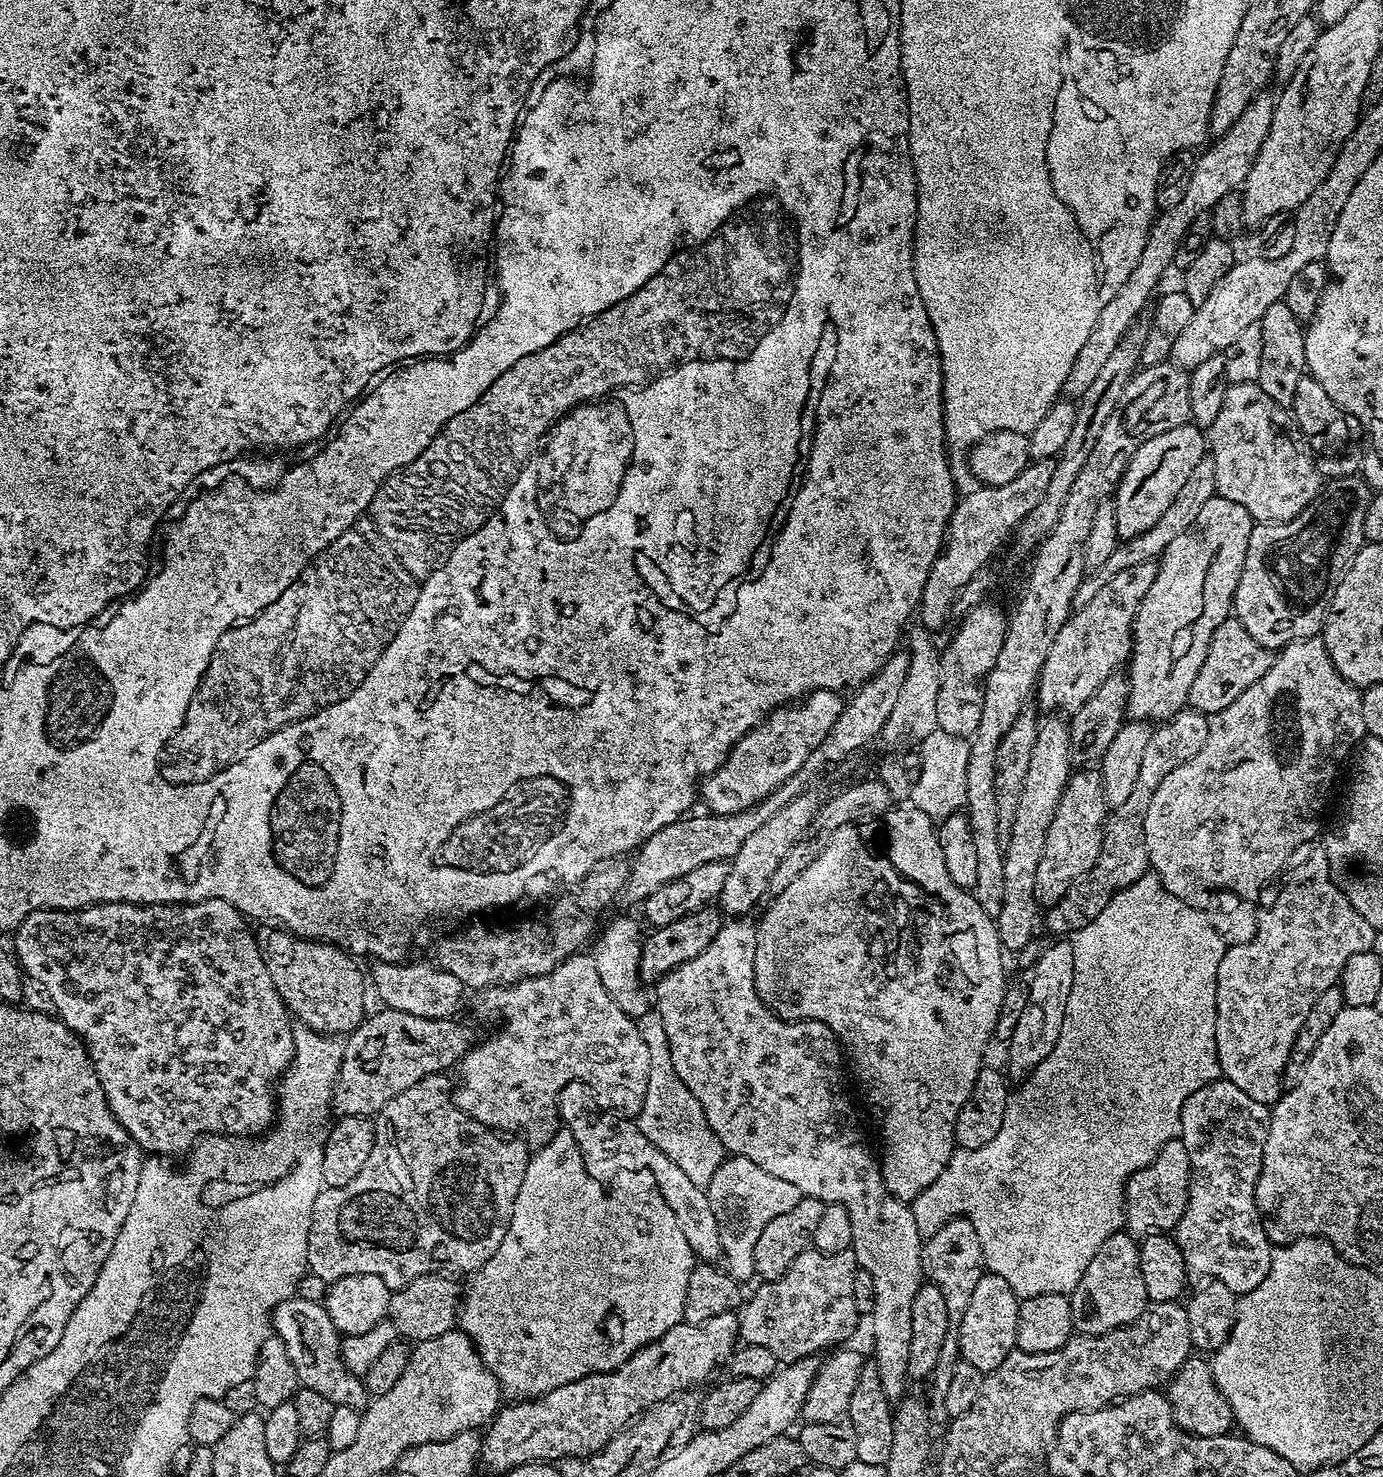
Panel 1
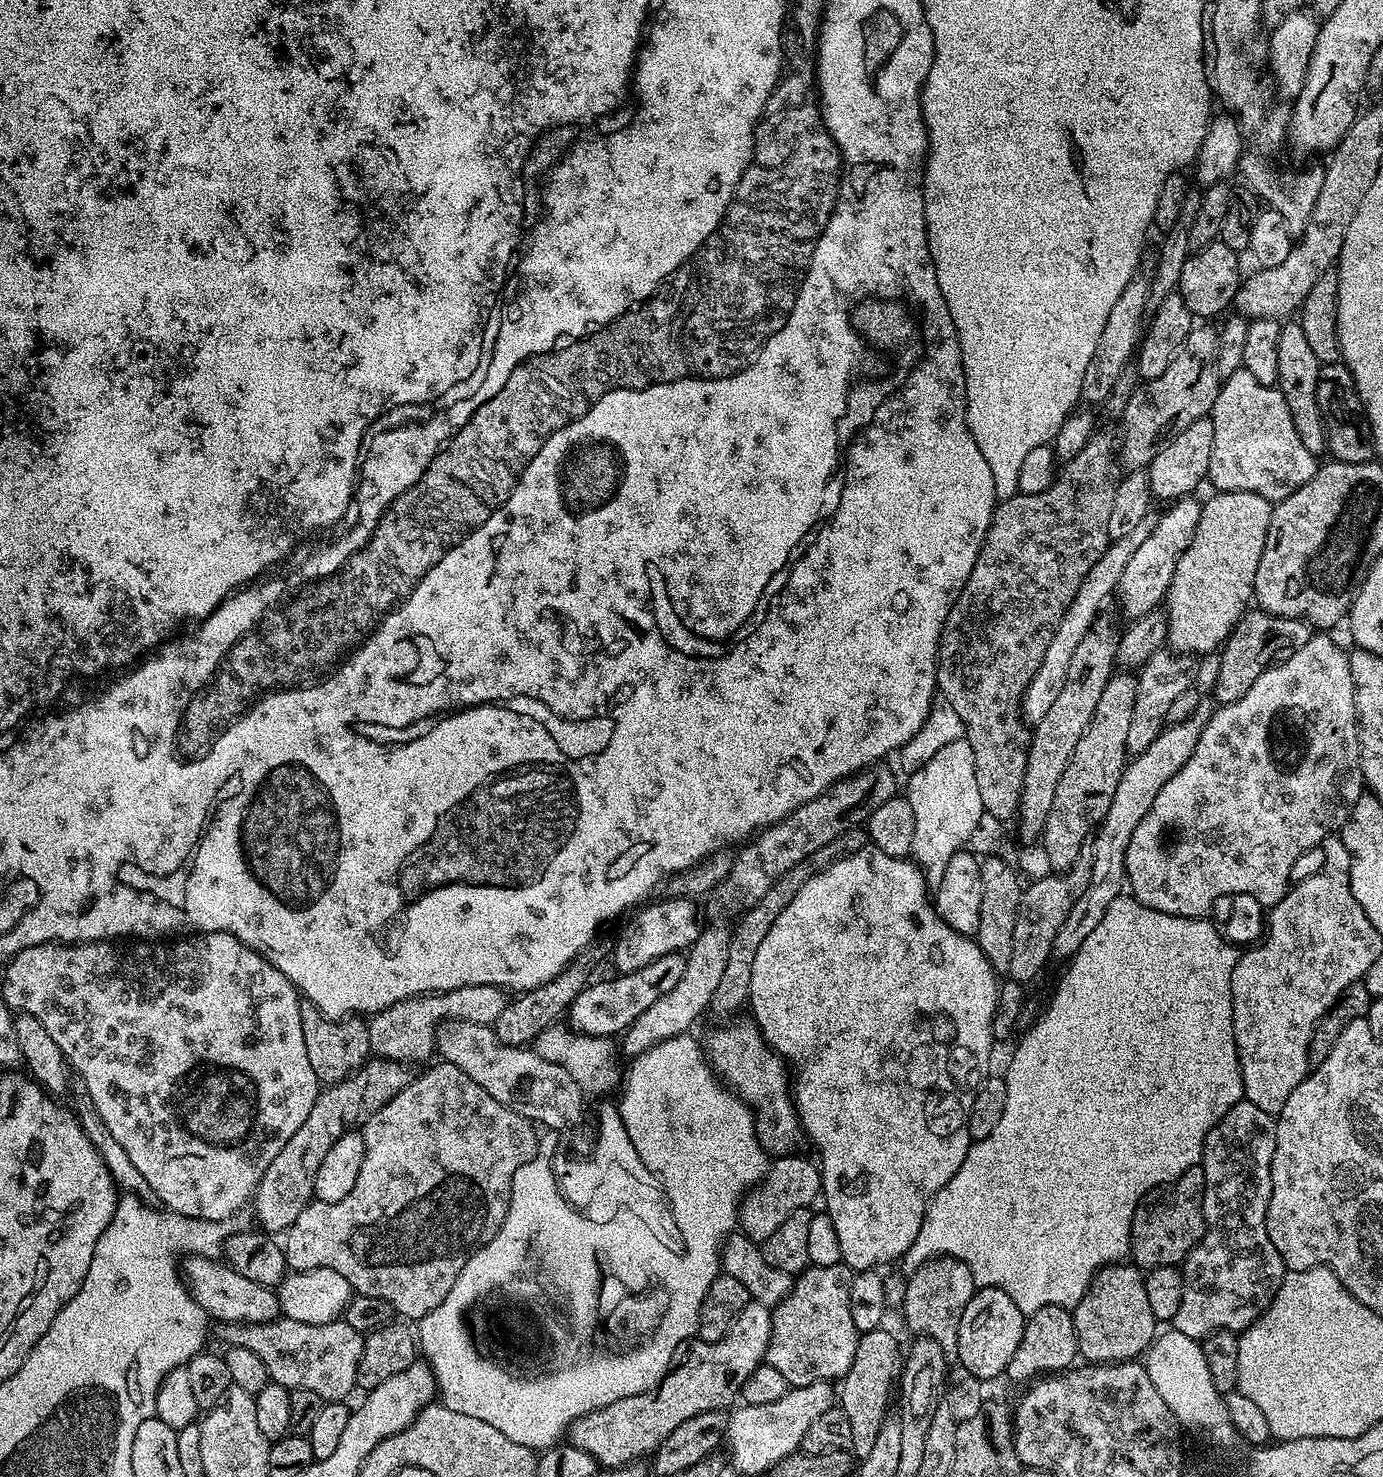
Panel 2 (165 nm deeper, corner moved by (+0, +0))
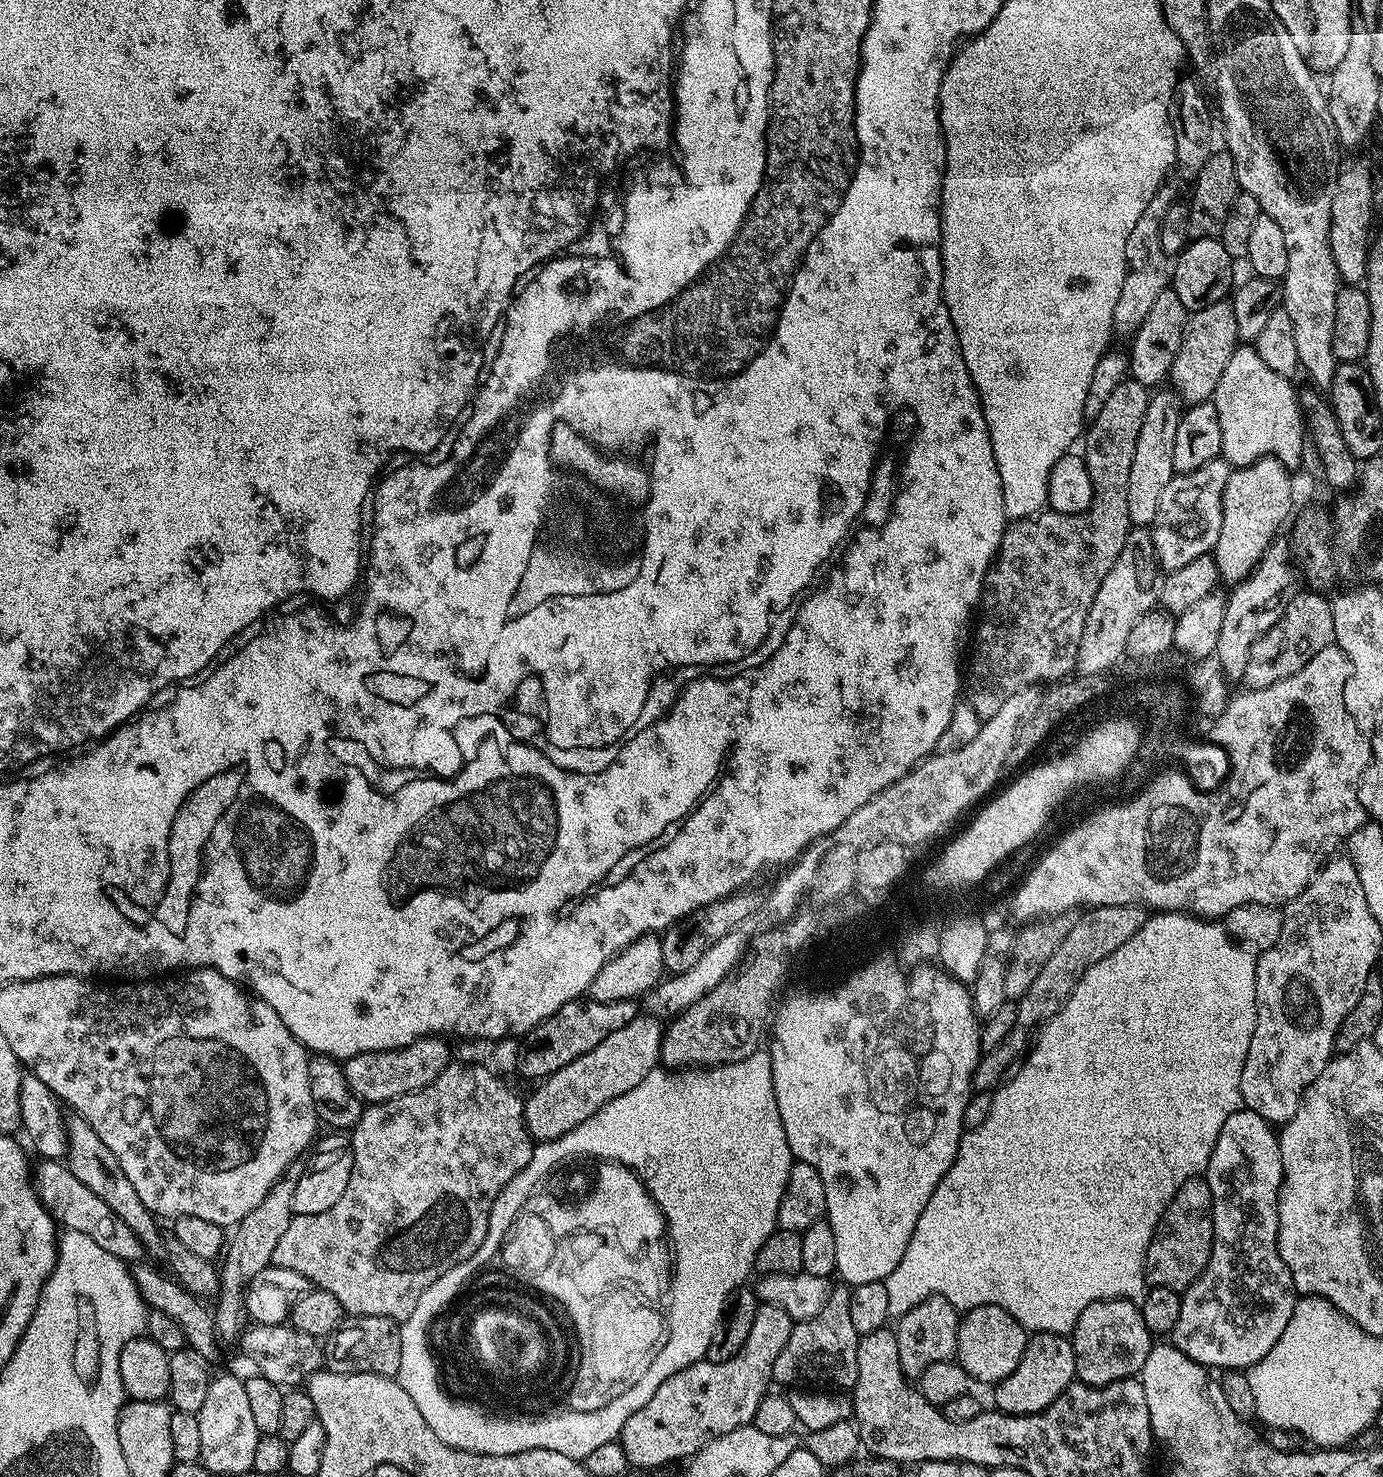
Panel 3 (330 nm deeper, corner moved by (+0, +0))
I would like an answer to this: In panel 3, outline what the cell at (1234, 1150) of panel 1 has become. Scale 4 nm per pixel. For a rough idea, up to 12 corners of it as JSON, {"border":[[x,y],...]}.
{"border":[[1230,1114],[1210,1154],[1210,1258],[1170,1340],[1247,1370],[1298,1299],[1276,1245],[1273,1125]]}

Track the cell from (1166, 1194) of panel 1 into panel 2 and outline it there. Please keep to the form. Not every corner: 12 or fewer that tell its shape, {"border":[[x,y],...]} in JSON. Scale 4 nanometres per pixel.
{"border":[[1204,1170],[1136,1209],[1130,1256],[1180,1266],[1204,1236]]}

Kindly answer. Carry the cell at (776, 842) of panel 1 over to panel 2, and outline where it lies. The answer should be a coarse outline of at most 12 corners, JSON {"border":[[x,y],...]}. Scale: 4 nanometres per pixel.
{"border":[[701,927],[682,979],[622,1033],[635,1058],[685,1035],[726,971],[732,930]]}

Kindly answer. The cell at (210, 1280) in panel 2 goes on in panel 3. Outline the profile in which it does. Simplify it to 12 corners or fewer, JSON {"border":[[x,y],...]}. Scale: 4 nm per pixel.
{"border":[[41,1159],[36,1193],[67,1231],[122,1261],[144,1246],[67,1163]]}

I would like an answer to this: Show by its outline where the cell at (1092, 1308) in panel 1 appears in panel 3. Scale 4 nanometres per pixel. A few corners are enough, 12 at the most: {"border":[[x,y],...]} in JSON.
{"border":[[1130,1300],[1090,1302],[1070,1339],[1076,1380],[1133,1379],[1154,1337]]}

